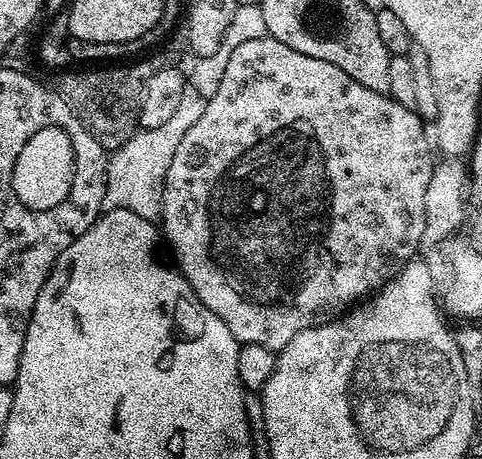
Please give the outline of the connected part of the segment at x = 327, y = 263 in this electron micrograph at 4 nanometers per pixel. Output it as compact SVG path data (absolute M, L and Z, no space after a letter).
M270 36L246 40L245 44L238 45L229 58L218 91L207 99L205 112L201 112L197 124L193 124L193 128L185 132L181 144L177 144L163 189L161 234L166 245L167 242L171 245L175 253L174 265L193 288L197 300L201 300L213 316L225 320L225 328L229 328L241 344L261 344L261 348L278 352L297 336L297 332L338 318L374 294L395 277L406 262L418 255L415 253L419 245L425 242L425 192L433 169L433 146L423 126L424 119L414 109L403 107L387 94L365 88L365 84L357 84L349 72L341 72L341 68L329 64L329 60L305 56L305 52L297 52L289 48L289 44L281 44L281 40Z

